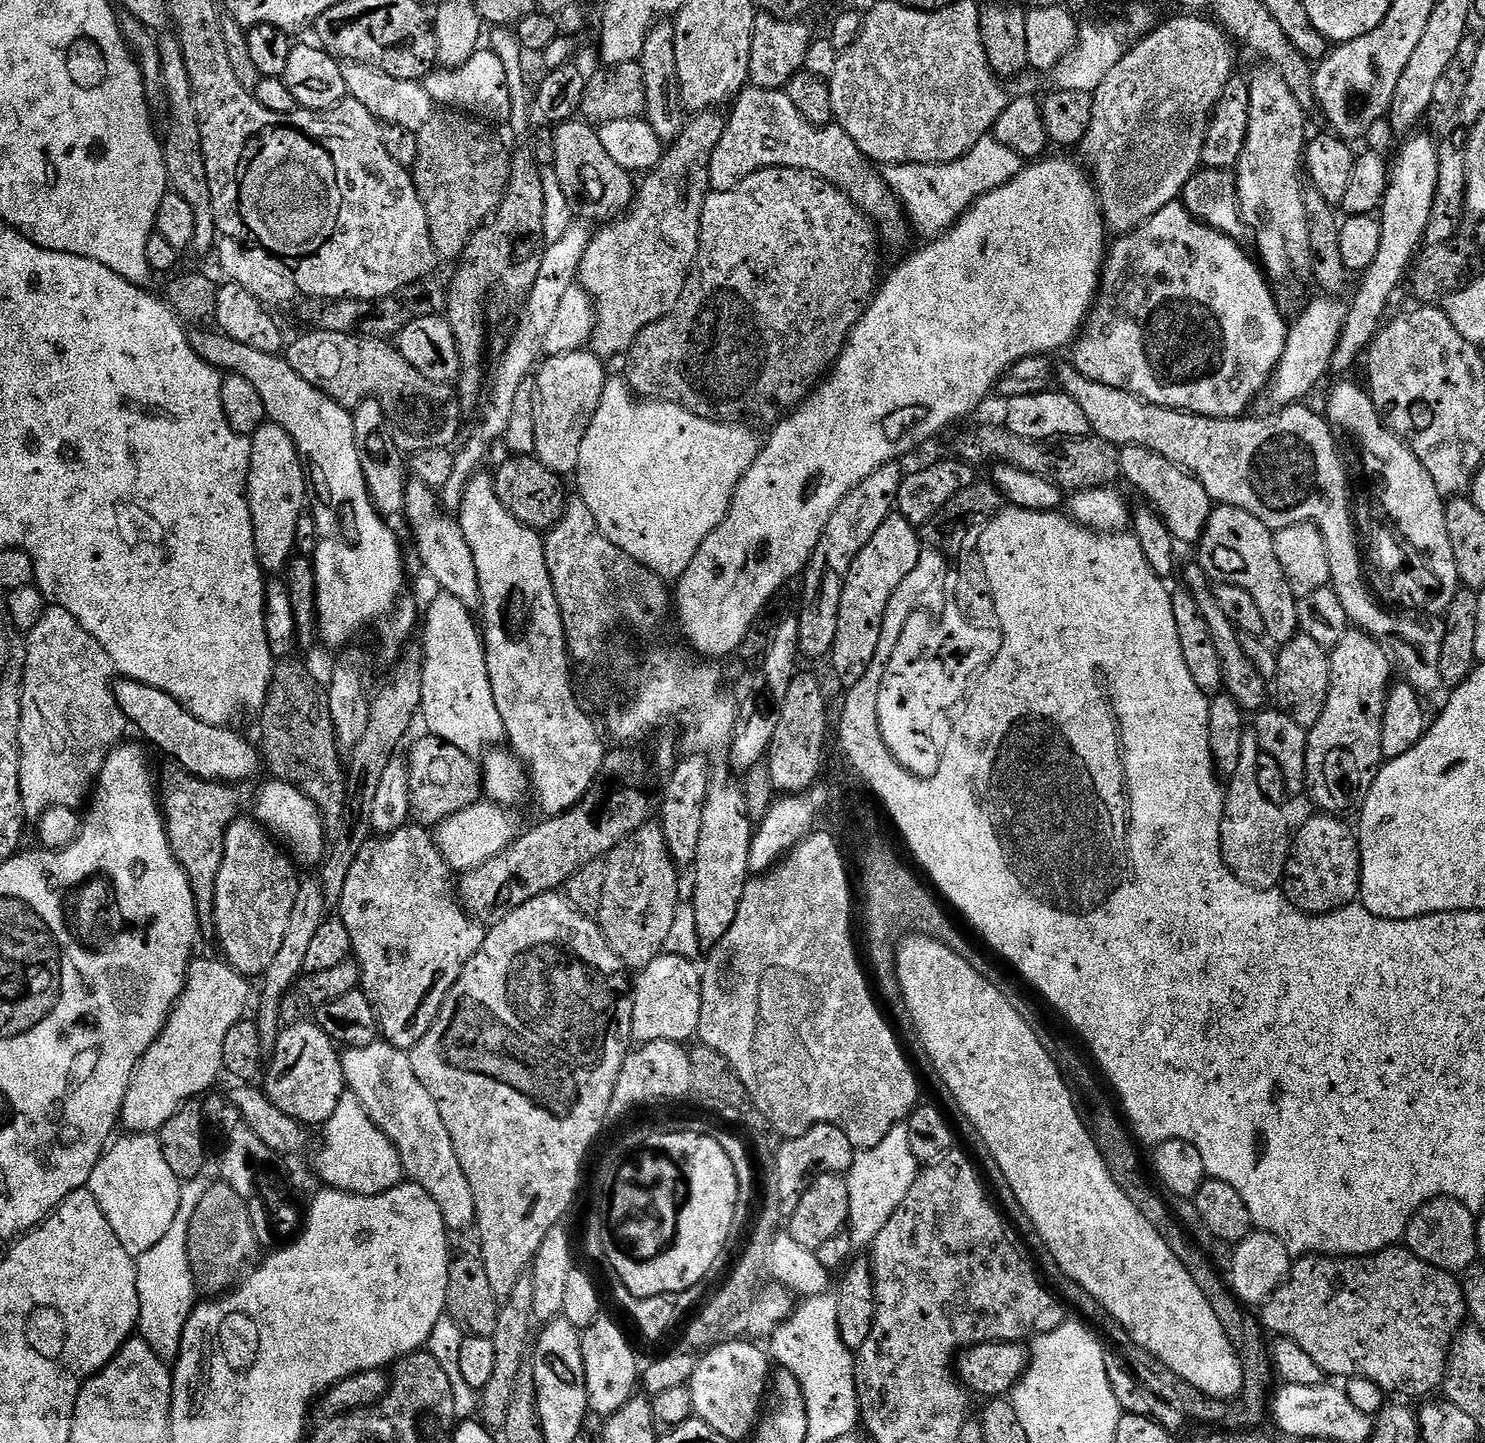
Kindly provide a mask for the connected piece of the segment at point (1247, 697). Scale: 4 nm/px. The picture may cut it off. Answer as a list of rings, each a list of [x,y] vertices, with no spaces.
[[[1192,562],[1192,565],[1184,572],[1183,587],[1187,588],[1198,602],[1202,610],[1202,618],[1206,618],[1206,626],[1210,626],[1210,638],[1214,638],[1214,646],[1218,649],[1218,662],[1222,662],[1222,678],[1224,679],[1223,691],[1238,702],[1238,706],[1245,714],[1255,714],[1265,707],[1264,704],[1270,700],[1270,692],[1264,689],[1264,676],[1260,673],[1260,668],[1248,657],[1248,652],[1244,649],[1241,633],[1226,618],[1225,611],[1221,609],[1215,600],[1215,594],[1210,587],[1207,574],[1199,563]]]

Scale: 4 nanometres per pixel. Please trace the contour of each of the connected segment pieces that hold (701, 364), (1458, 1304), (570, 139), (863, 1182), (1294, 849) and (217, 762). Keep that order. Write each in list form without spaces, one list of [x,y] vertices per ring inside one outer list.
[[[764,168],[761,172],[750,174],[730,190],[709,191],[702,206],[700,245],[696,262],[692,265],[688,281],[671,312],[658,322],[646,326],[646,330],[637,334],[635,342],[628,349],[628,387],[637,397],[647,401],[665,400],[668,404],[682,406],[707,420],[723,420],[726,424],[768,420],[776,415],[779,417],[785,410],[797,407],[839,358],[853,326],[860,320],[878,287],[876,271],[880,268],[880,248],[882,249],[882,244],[878,239],[878,229],[865,212],[841,188],[812,172],[804,172],[801,168]]]
[[[1393,1246],[1384,1248],[1380,1252],[1372,1252],[1368,1256],[1309,1254],[1299,1257],[1293,1263],[1287,1280],[1264,1301],[1259,1309],[1258,1319],[1272,1336],[1285,1336],[1298,1342],[1298,1346],[1302,1346],[1302,1350],[1306,1350],[1306,1354],[1310,1354],[1310,1358],[1314,1358],[1314,1362],[1318,1362],[1318,1366],[1329,1377],[1357,1376],[1360,1380],[1369,1380],[1370,1383],[1377,1384],[1384,1392],[1405,1392],[1408,1396],[1420,1396],[1423,1392],[1430,1391],[1431,1388],[1439,1389],[1441,1387],[1442,1373],[1446,1367],[1446,1349],[1465,1323],[1466,1309],[1464,1307],[1464,1289],[1461,1281],[1453,1273],[1442,1270],[1438,1266],[1430,1266],[1430,1262],[1418,1258],[1413,1252],[1409,1252],[1407,1247]]]
[[[578,118],[564,121],[555,127],[552,139],[552,164],[556,180],[565,198],[579,210],[585,221],[606,222],[619,217],[631,207],[636,193],[633,175],[618,166],[618,162],[606,153],[599,131],[591,123]]]
[[[904,1122],[895,1124],[878,1146],[853,1155],[852,1165],[846,1171],[850,1200],[846,1237],[854,1247],[871,1249],[882,1226],[886,1226],[894,1210],[902,1206],[902,1198],[910,1194],[910,1186],[914,1186],[917,1175],[918,1161],[914,1158],[914,1150],[910,1150],[910,1134]]]
[[[1315,814],[1304,825],[1300,828],[1300,833],[1295,833],[1294,843],[1290,848],[1290,855],[1288,858],[1288,867],[1284,869],[1284,878],[1282,881],[1282,891],[1285,896],[1288,897],[1290,903],[1292,903],[1295,908],[1300,909],[1301,912],[1305,914],[1323,914],[1325,912],[1334,912],[1338,908],[1344,908],[1348,904],[1353,903],[1360,895],[1360,842],[1355,831],[1352,832],[1343,824],[1341,817],[1336,814]]]
[[[117,679],[112,684],[112,693],[133,729],[137,728],[156,748],[161,748],[190,776],[198,779],[219,781],[221,784],[236,786],[239,780],[248,780],[260,768],[261,754],[248,740],[243,740],[231,727],[210,726],[194,714],[190,714],[170,694],[154,690],[142,682]]]

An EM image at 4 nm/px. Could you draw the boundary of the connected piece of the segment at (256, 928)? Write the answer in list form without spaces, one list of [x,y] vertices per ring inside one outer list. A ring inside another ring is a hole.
[[[236,818],[225,830],[224,853],[216,878],[210,919],[216,923],[216,940],[224,951],[222,956],[228,967],[235,968],[241,974],[249,974],[248,972],[260,974],[282,943],[287,919],[290,918],[291,907],[294,906],[298,875],[296,876],[297,869],[293,861],[281,851],[277,841],[261,828],[255,819],[247,819]]]

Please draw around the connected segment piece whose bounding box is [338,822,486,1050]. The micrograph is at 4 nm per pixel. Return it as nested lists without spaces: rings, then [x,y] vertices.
[[[415,822],[403,824],[398,830],[394,830],[389,836],[376,836],[380,841],[380,880],[346,880],[342,886],[339,899],[344,902],[344,915],[339,919],[345,924],[346,930],[352,938],[358,936],[376,936],[360,952],[358,965],[360,968],[359,987],[362,989],[364,997],[370,1002],[370,1006],[376,1015],[376,1027],[379,1035],[387,1043],[401,1050],[410,1050],[428,1032],[432,1021],[436,1019],[436,1013],[440,1010],[440,1004],[444,1001],[444,995],[451,990],[454,982],[458,978],[460,971],[464,969],[464,964],[474,956],[482,946],[484,941],[485,925],[481,921],[471,917],[464,911],[459,899],[454,895],[454,884],[448,881],[450,869],[448,863],[442,858],[438,850],[433,833],[427,827]]]

